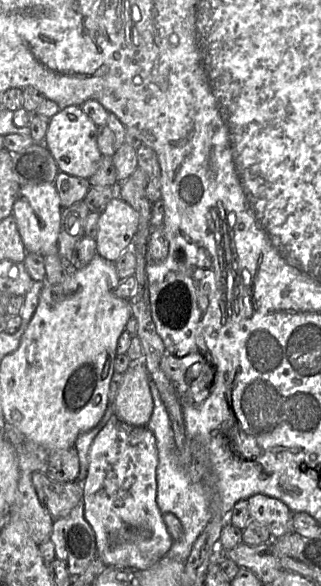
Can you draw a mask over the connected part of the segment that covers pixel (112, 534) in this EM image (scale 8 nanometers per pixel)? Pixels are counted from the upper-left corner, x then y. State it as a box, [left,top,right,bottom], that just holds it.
[82,414,174,570]

